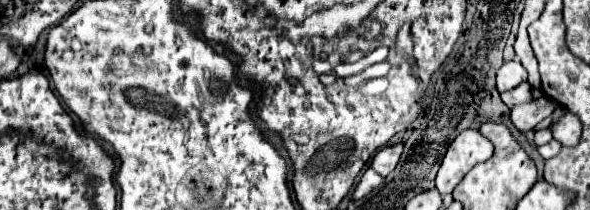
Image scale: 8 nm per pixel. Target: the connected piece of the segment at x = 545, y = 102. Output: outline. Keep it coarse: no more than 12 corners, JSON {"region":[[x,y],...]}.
{"region":[[531,100],[511,110],[511,122],[526,133],[551,116],[557,102]]}

